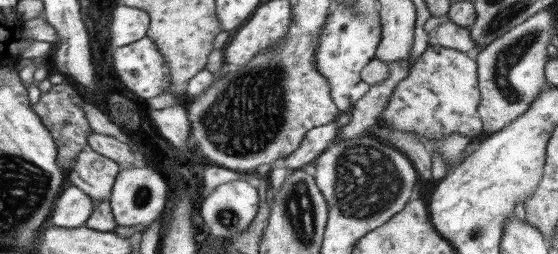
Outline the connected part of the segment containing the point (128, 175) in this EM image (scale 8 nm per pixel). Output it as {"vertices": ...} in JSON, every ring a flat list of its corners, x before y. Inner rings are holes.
{"vertices":[[138,165,122,167,109,201,119,225,135,228,143,225,145,232,153,221,167,211,167,198,169,198,167,180,153,166]]}

